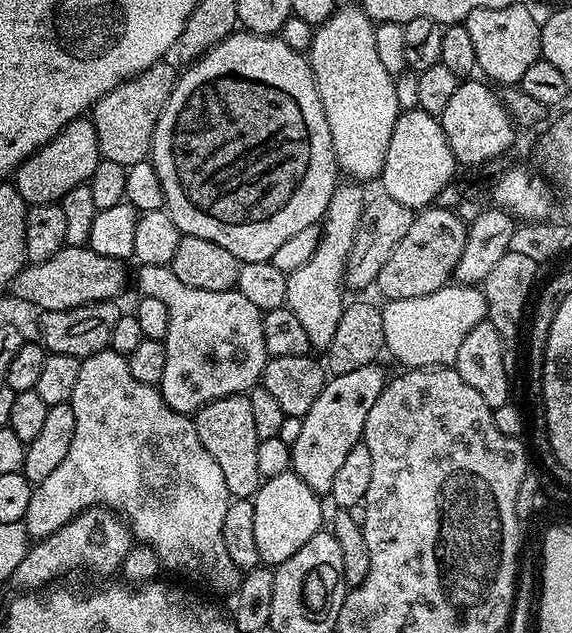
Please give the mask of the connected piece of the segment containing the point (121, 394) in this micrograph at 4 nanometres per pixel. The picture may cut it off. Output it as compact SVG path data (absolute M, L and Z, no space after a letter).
M110 348L104 349L103 352L97 352L91 356L85 357L80 366L80 374L76 378L76 390L72 390L72 398L69 404L72 406L72 414L76 414L76 434L72 434L72 446L68 446L68 455L65 456L64 462L44 478L44 482L34 485L32 502L28 502L28 514L24 521L27 536L35 541L40 541L48 534L60 530L72 518L76 518L84 510L89 508L109 508L121 514L126 523L129 524L133 539L140 544L146 544L158 556L159 565L170 572L179 572L182 576L187 576L190 580L195 580L198 584L203 584L210 592L215 592L218 596L229 597L238 591L238 583L241 582L243 573L239 570L232 558L228 555L228 550L224 547L224 514L228 511L231 502L230 491L228 486L224 486L224 474L220 466L216 466L216 458L204 450L204 442L200 442L200 434L196 434L196 426L193 419L187 413L172 410L164 402L161 391L155 385L136 382L132 378L132 370L128 370L126 357L118 352L113 352Z

